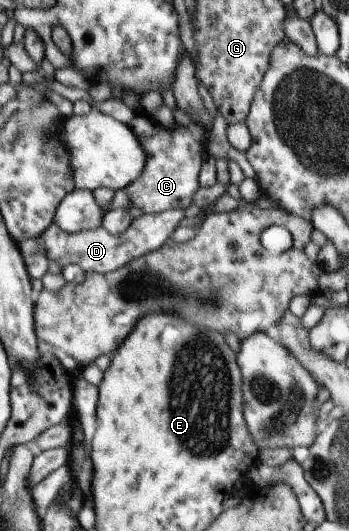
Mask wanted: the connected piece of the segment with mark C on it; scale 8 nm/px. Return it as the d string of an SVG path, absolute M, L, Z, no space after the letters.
M178 107L172 111L172 115L175 126L170 129L139 113L126 123L141 145L145 164L140 175L118 193L105 187L96 188L91 192L96 203L105 209L105 213L110 209L112 197L122 193L126 193L129 201L128 207L124 209L128 211L130 207L136 207L142 214L157 214L172 208L183 210L190 205L192 194L200 187L197 177L205 156L202 139L206 139L208 131Z

